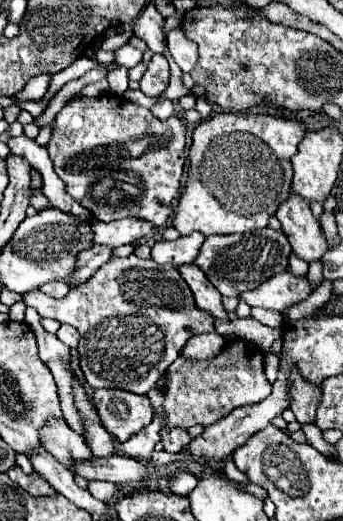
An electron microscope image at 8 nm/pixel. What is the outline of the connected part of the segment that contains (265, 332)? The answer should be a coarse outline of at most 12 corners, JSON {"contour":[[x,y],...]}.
{"contour":[[256,319],[216,321],[220,335],[240,339],[268,351],[282,339],[280,327],[266,327]]}

